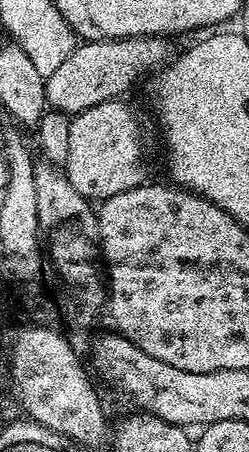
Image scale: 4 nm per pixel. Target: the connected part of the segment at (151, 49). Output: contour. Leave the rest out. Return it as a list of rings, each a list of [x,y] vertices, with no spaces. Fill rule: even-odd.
[[[166,36],[122,37],[112,41],[83,41],[61,67],[45,78],[47,103],[54,112],[74,115],[97,103],[122,98],[143,76],[154,74],[170,63],[173,50]]]

